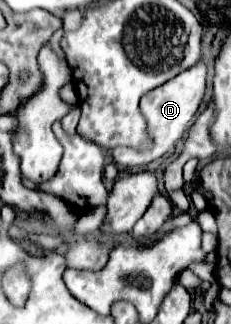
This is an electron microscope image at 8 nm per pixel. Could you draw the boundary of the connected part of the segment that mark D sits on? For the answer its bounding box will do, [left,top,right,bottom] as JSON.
[115,59,207,167]

